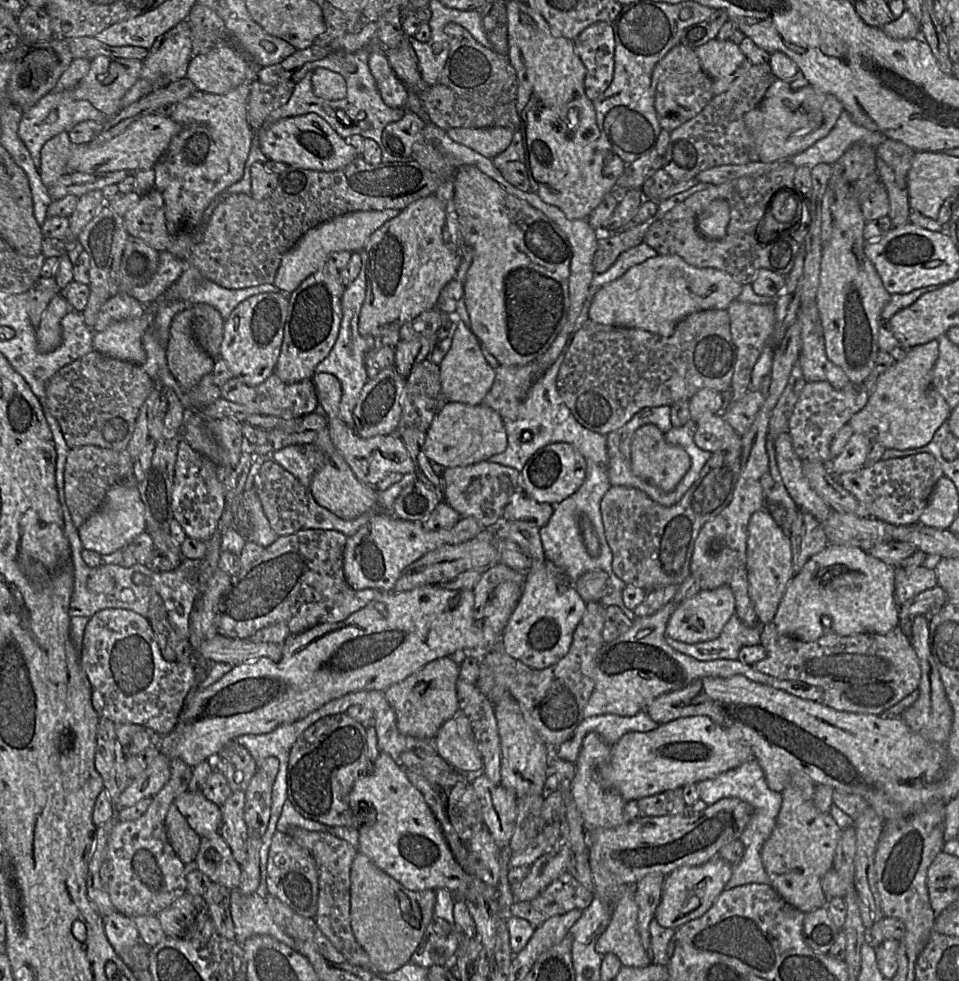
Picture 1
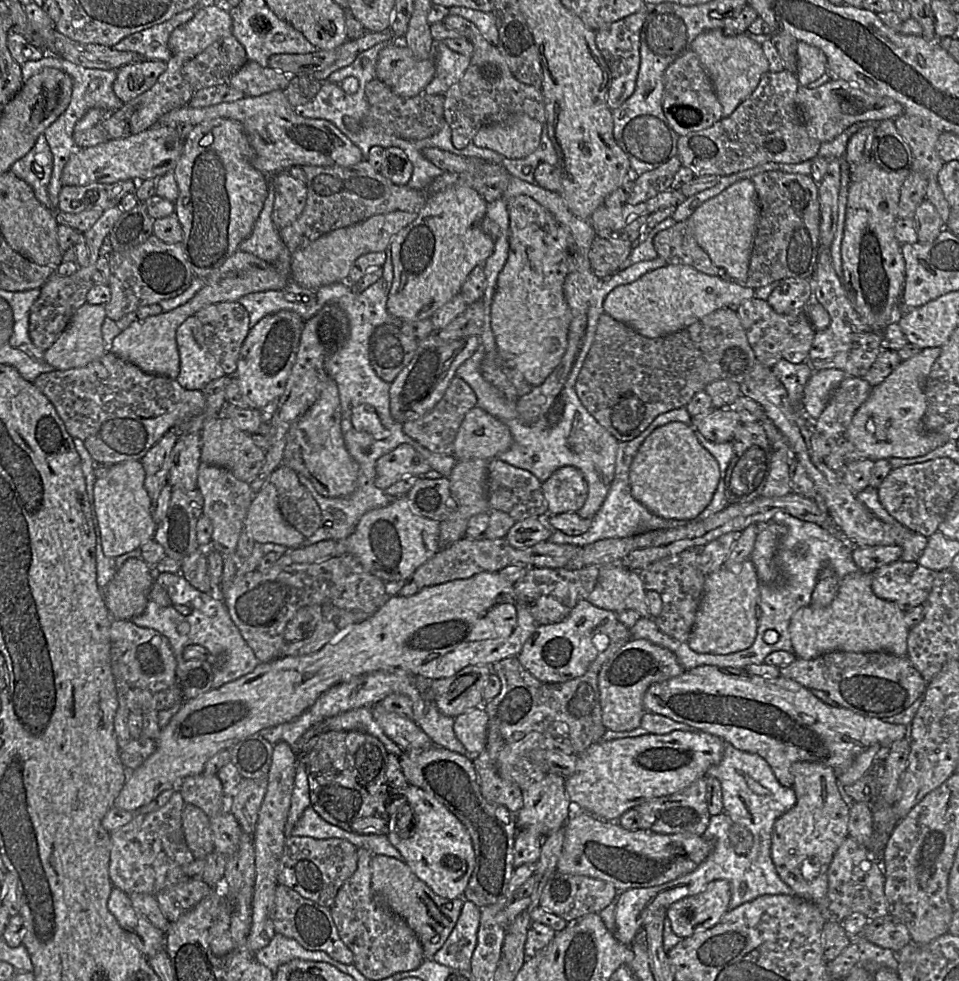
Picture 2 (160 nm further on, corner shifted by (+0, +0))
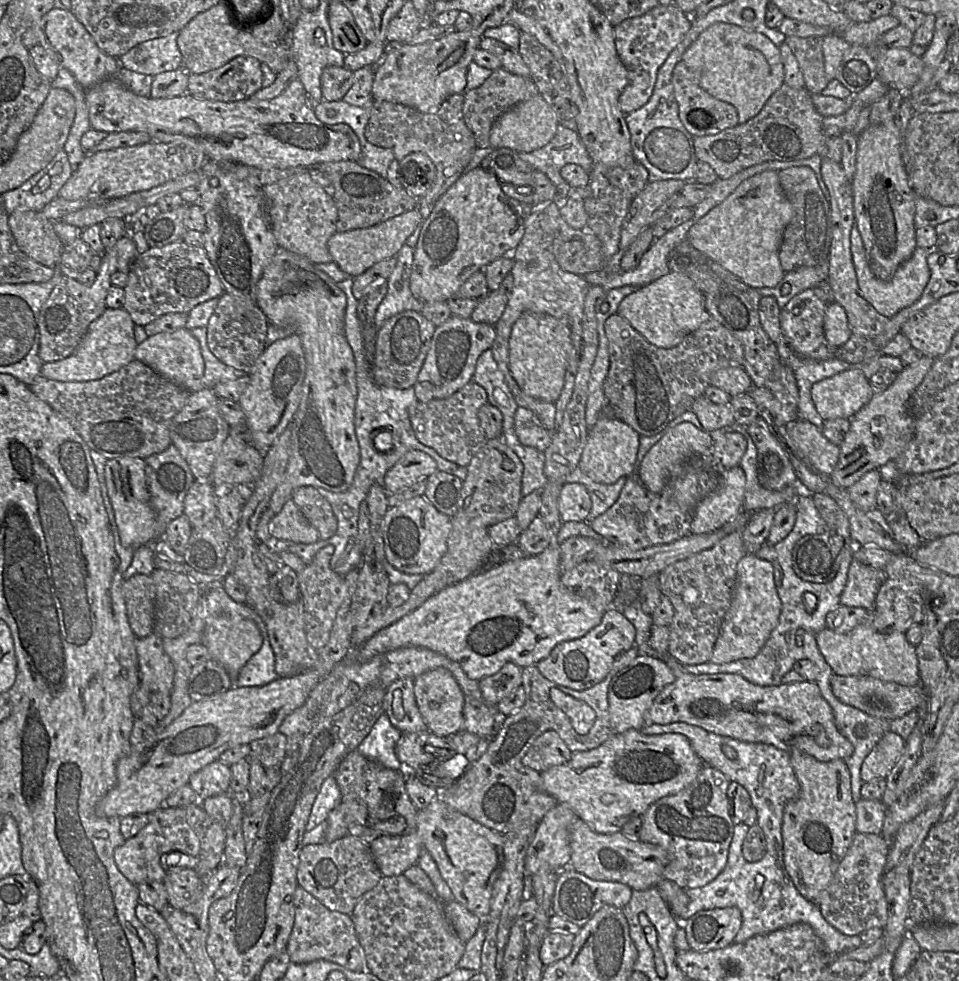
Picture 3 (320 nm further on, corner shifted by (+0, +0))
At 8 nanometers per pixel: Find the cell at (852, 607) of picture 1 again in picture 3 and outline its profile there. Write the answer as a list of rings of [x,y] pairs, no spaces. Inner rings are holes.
[[[862,623],[847,633],[836,633],[826,627],[815,636],[819,651],[834,674],[865,675],[904,686],[920,684],[916,647],[901,632],[880,633],[871,623]]]

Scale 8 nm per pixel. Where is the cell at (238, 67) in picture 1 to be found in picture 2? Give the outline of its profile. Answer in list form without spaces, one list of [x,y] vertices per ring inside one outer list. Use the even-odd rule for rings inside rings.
[[[248,60],[229,78],[227,84],[246,96],[259,96],[275,90],[284,90],[290,81],[288,74]]]

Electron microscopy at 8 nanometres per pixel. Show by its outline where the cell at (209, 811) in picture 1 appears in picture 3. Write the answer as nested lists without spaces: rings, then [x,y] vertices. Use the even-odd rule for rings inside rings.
[[[216,760],[193,773],[188,784],[197,793],[198,799],[203,800],[210,796],[229,793],[230,781],[230,766]]]

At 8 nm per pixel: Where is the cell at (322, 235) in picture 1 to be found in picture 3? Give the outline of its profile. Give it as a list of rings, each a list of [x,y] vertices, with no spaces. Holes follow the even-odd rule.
[[[417,209],[390,218],[374,226],[344,233],[335,233],[328,241],[328,250],[338,267],[354,278],[376,263],[396,257],[407,239],[421,226],[424,219]]]

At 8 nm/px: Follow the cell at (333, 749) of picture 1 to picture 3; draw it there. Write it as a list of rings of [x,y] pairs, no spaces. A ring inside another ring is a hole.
[[[358,750],[348,753],[332,775],[342,795],[342,801],[360,800],[368,812],[367,825],[351,824],[351,836],[369,842],[380,835],[412,834],[416,832],[418,809],[410,800],[405,789],[405,776],[400,770],[386,768],[380,763],[364,757]]]

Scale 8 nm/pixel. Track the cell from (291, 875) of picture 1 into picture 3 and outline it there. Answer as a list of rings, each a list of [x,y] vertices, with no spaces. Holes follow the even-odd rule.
[[[347,835],[334,842],[303,845],[297,869],[298,885],[333,911],[350,915],[359,899],[383,877],[372,856],[369,840]]]

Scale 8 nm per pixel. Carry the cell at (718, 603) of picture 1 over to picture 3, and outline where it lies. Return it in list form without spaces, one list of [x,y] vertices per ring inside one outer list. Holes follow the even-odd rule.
[[[756,554],[745,555],[737,564],[736,584],[730,607],[721,624],[710,662],[728,663],[754,657],[776,627],[782,603],[774,581],[774,567]]]

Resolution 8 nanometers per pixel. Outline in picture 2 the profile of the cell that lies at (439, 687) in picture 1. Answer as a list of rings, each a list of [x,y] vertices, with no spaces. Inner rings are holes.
[[[470,665],[431,684],[432,701],[440,713],[456,717],[485,703],[483,690],[493,674],[491,665]]]

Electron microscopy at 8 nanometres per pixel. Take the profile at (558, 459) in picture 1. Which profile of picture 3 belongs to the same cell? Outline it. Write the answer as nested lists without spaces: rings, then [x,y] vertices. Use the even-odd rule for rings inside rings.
[[[568,482],[561,488],[558,510],[562,522],[588,522],[591,499],[586,487],[580,483]]]

